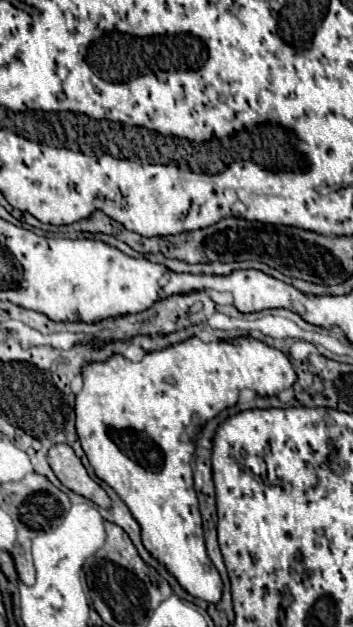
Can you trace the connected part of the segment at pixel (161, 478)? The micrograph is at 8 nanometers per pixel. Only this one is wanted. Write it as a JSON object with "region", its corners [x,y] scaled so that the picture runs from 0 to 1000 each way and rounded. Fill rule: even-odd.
{"region":[[[544,537],[521,547],[504,547],[504,550],[482,550],[459,560],[436,560],[436,563],[414,563],[408,573],[397,579],[374,579],[363,573],[351,573],[346,566],[323,566],[317,573],[306,573],[306,579],[255,579],[249,585],[238,585],[238,617],[232,624],[215,630],[215,687],[221,687],[221,697],[227,697],[227,707],[232,707],[232,716],[272,754],[278,764],[300,767],[329,786],[334,793],[357,802],[357,809],[368,812],[374,825],[391,831],[397,837],[397,847],[402,847],[402,866],[408,872],[419,876],[419,882],[448,892],[482,917],[499,920],[499,927],[516,933],[521,943],[533,943],[544,952],[567,952],[589,962],[618,962],[623,952],[629,952],[629,923],[623,923],[623,914],[612,911],[612,904],[601,901],[601,895],[589,892],[589,882],[584,882],[584,869],[578,869],[578,847],[572,847],[572,825],[567,825],[567,815],[561,815],[561,796],[555,796],[555,783],[550,783],[550,770],[544,770],[544,738],[550,738],[550,722],[555,722],[555,691],[533,694],[533,687],[544,684],[550,678],[550,662],[561,659],[561,694],[578,681],[584,671],[606,668],[623,656],[657,649],[669,640],[674,640],[674,630],[686,620],[714,620],[725,630],[737,633],[776,633],[788,630],[793,624],[805,620],[822,620],[839,608],[839,595],[827,589],[827,579],[816,573],[816,566],[805,566],[799,560],[776,557],[776,553],[759,553],[725,541],[708,541],[708,537],[669,537],[669,541],[652,541],[652,544],[601,544],[601,547],[572,547],[561,537]]]}

